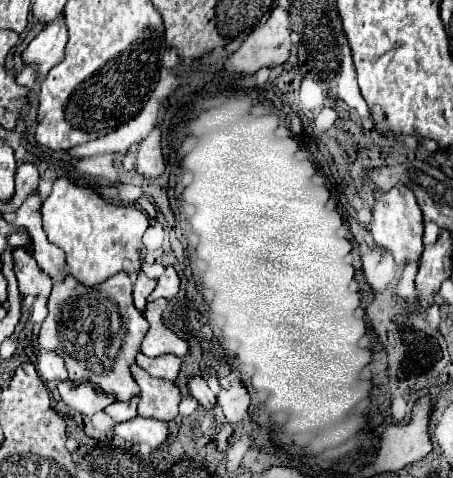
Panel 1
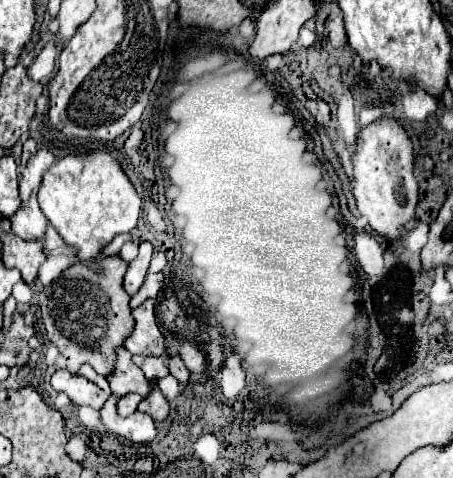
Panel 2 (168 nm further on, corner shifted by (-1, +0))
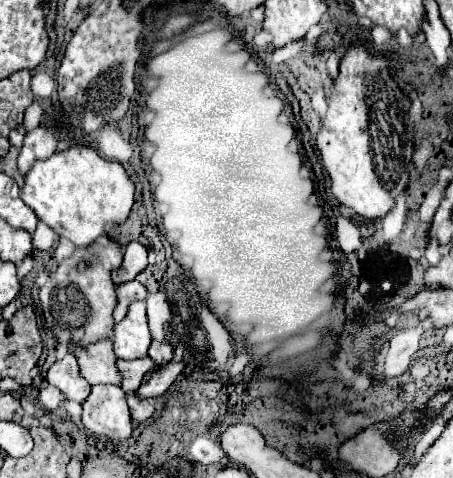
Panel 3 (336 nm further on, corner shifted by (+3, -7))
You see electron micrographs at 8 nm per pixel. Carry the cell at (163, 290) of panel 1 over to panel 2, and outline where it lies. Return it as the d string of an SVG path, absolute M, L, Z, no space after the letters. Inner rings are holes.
M150 273L150 275L146 277L144 285L140 287L140 291L136 293L136 297L132 297L130 305L132 305L132 307L138 307L138 305L142 305L146 299L156 297L158 291L162 289L162 285L164 285L164 273Z

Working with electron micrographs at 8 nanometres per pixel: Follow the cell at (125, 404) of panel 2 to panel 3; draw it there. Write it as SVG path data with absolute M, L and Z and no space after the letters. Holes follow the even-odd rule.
M170 362L166 366L156 366L144 376L136 394L140 398L162 396L170 388L170 384L184 372L184 368L186 368L186 362Z

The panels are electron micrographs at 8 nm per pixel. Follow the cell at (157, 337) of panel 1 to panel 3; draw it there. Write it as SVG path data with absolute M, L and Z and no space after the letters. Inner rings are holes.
M132 302L128 306L126 318L114 326L114 354L124 360L134 360L148 354L148 344L152 342L146 318L146 304Z

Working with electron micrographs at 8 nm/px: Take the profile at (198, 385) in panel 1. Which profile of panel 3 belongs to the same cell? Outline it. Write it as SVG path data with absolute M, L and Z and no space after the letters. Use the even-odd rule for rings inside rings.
M152 340L150 348L148 348L148 356L156 362L156 360L172 360L172 346L170 342L158 342L158 340Z

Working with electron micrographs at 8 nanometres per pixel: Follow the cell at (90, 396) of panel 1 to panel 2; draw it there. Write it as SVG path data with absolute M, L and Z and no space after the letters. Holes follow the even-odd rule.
M56 371L52 375L52 387L60 393L66 393L76 407L90 405L94 409L102 409L112 395L110 389L102 389L94 381L68 371Z

